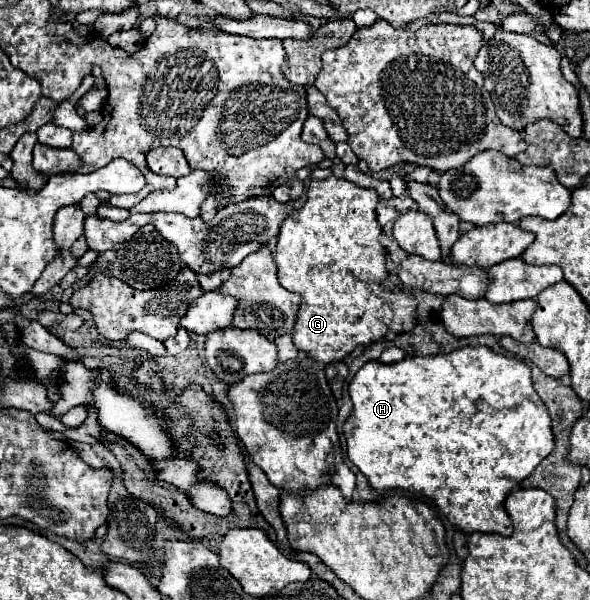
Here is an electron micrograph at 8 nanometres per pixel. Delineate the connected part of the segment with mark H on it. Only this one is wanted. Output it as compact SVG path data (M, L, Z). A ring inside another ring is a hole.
M467 346L453 350L449 354L435 354L435 356L407 356L401 362L395 364L383 364L383 362L367 362L351 380L349 394L353 400L353 412L349 420L343 426L345 440L347 440L347 456L349 460L367 476L369 484L375 490L405 490L411 494L421 494L431 498L437 508L447 516L447 520L457 526L461 532L495 532L501 536L511 536L511 518L505 512L505 498L511 492L513 486L523 482L535 466L553 450L553 434L551 434L551 418L547 414L547 408L543 406L541 398L533 390L531 382L531 370L529 366L511 356L495 354L487 346Z

